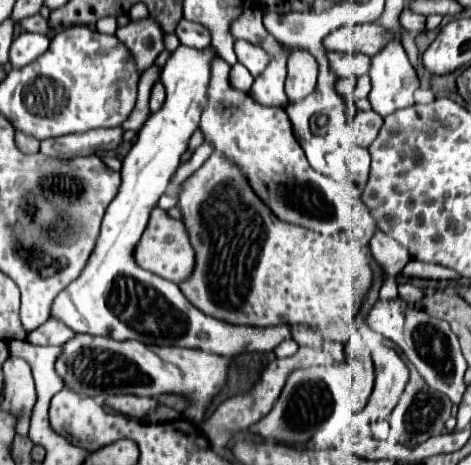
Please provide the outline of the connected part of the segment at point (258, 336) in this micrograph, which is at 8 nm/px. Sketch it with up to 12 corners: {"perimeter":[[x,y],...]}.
{"perimeter":[[179,46],[85,270],[51,316],[79,334],[271,352],[289,324],[207,316],[135,246],[205,108],[213,48]]}

